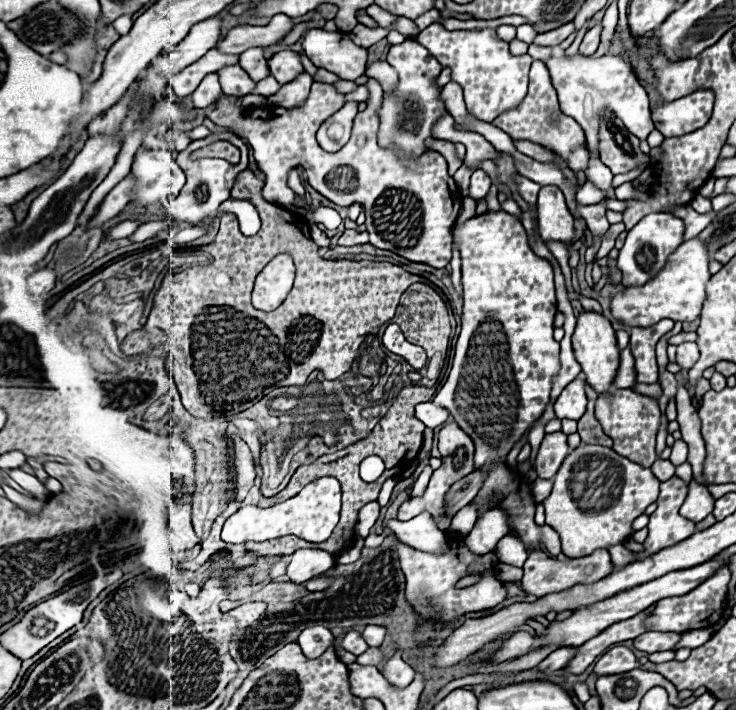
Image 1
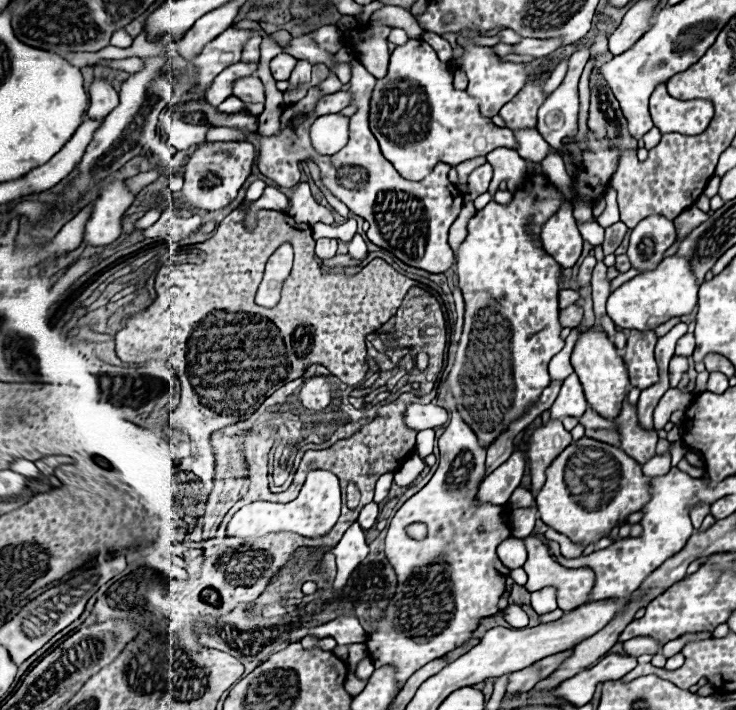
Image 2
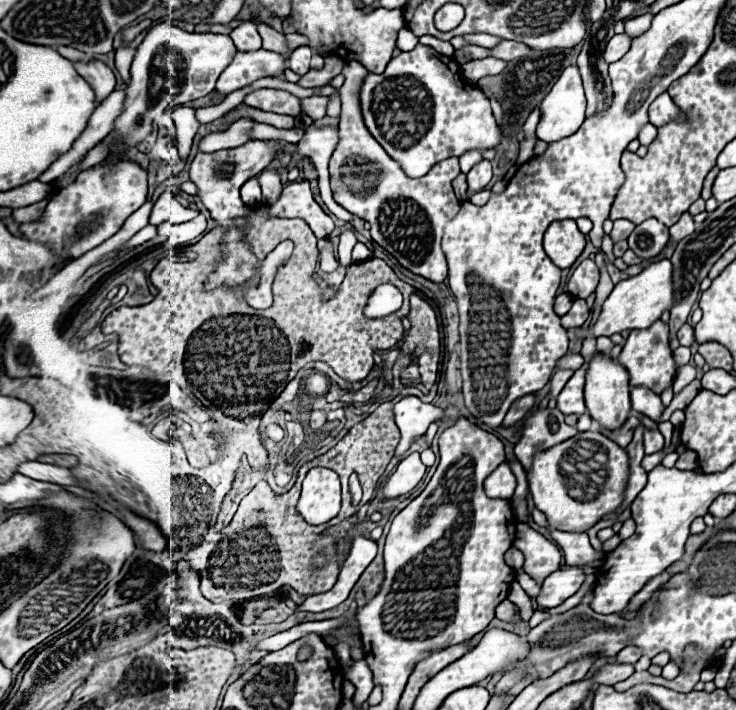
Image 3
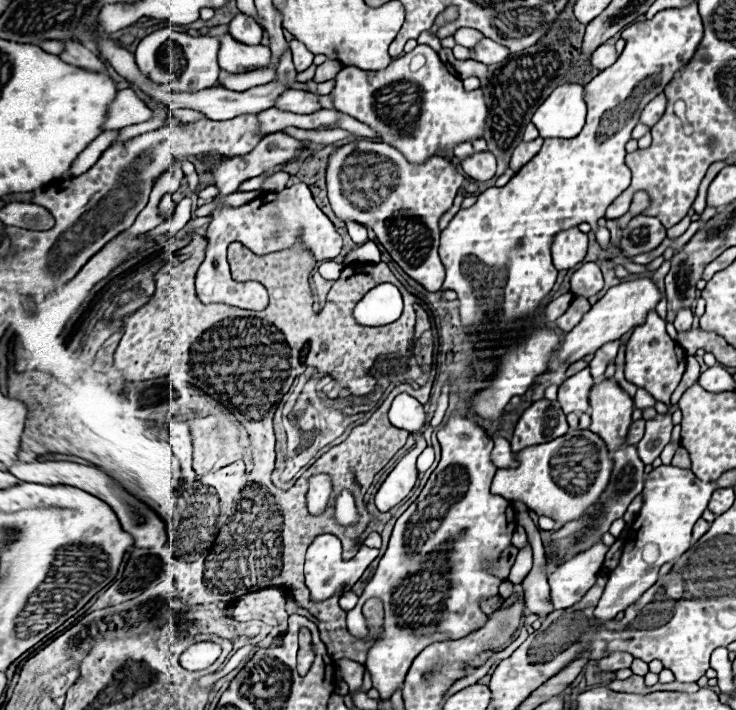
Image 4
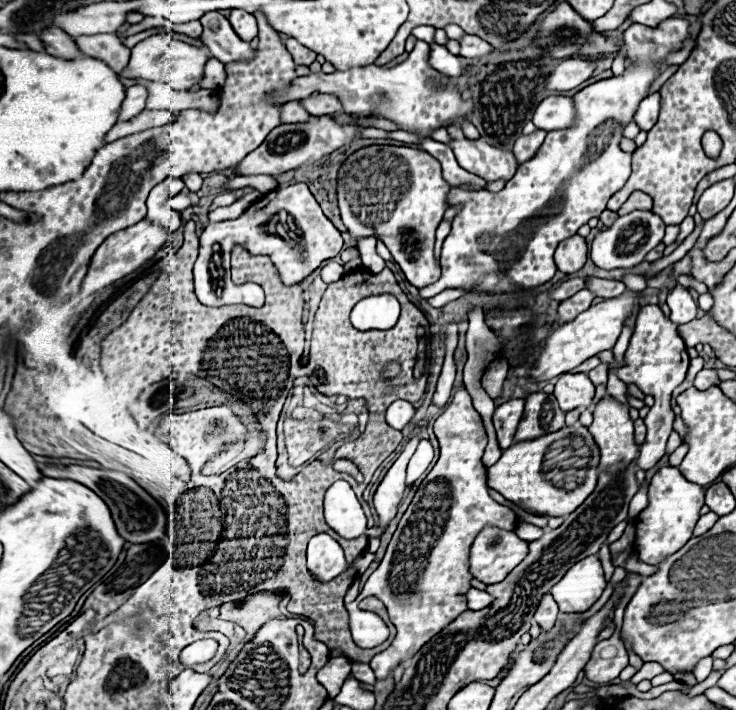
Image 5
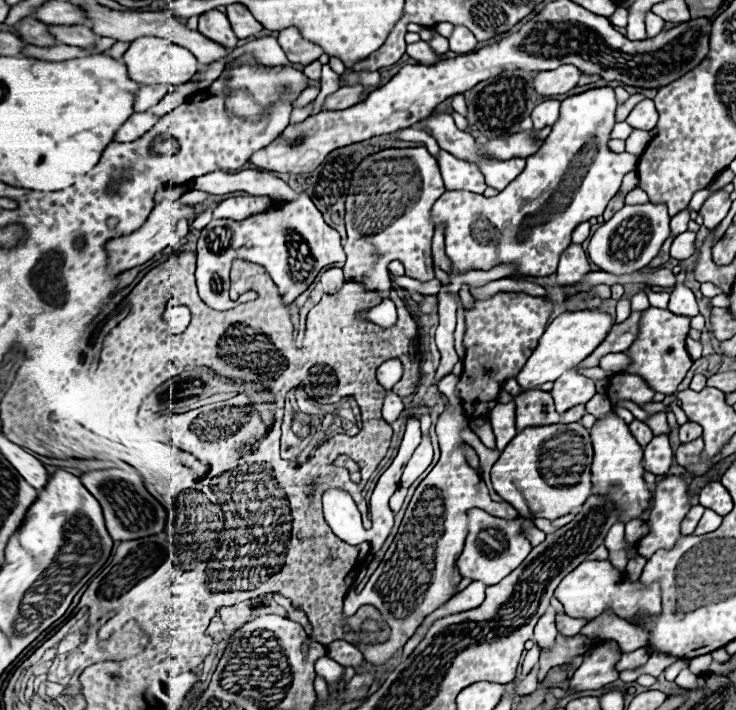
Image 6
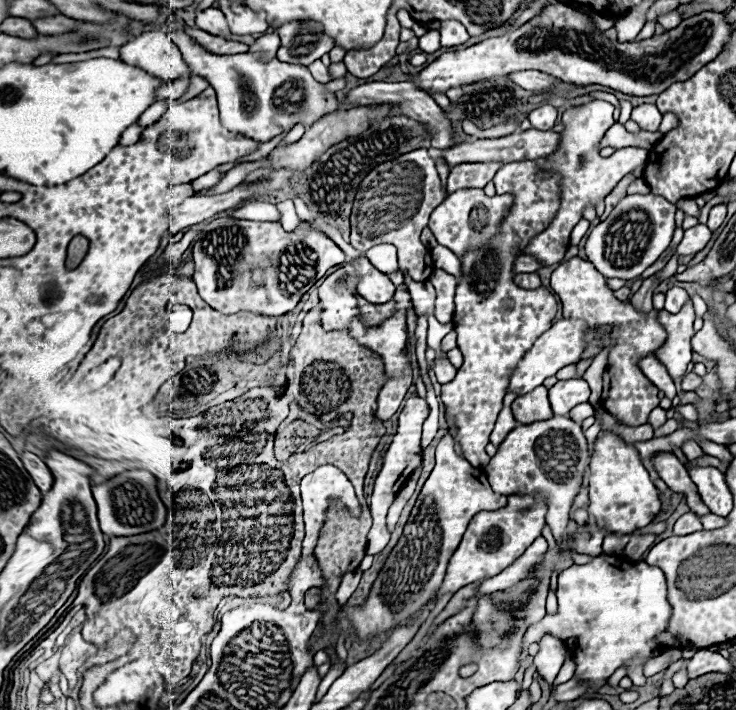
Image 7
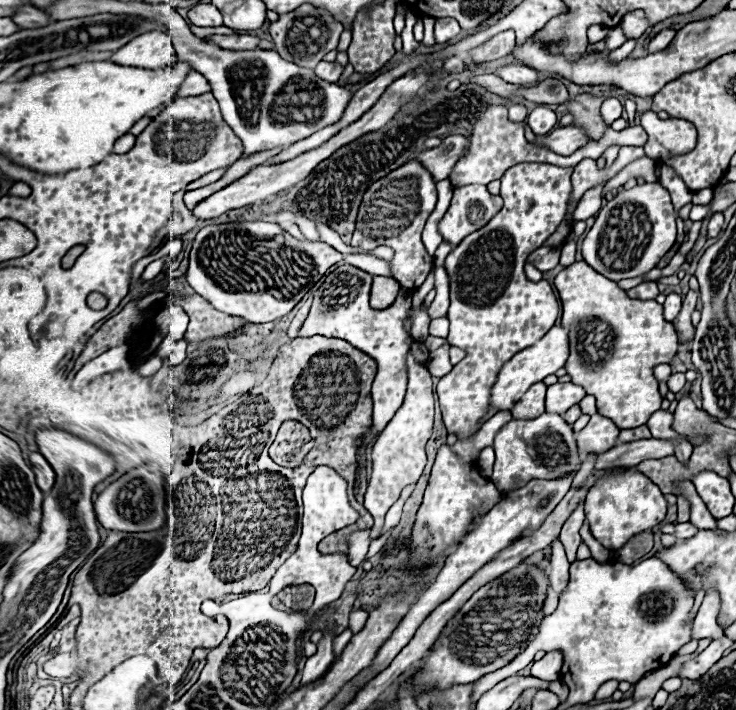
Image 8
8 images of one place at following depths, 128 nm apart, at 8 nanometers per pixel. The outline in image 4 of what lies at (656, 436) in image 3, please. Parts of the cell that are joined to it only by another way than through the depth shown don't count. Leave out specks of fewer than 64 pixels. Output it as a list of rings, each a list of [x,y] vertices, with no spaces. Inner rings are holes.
[[[670,412],[656,414],[656,418],[646,420],[646,434],[636,444],[640,460],[644,464],[652,464],[660,456],[662,448],[670,442],[672,428],[674,428],[674,424],[672,424],[672,418],[670,418]]]

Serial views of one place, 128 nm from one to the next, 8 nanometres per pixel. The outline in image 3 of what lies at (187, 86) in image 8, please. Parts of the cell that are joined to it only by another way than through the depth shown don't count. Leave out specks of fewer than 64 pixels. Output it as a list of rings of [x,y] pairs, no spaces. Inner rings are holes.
[[[114,90],[106,100],[102,100],[102,104],[94,110],[88,128],[84,130],[84,134],[74,142],[74,146],[60,158],[56,160],[38,180],[40,182],[54,182],[56,178],[60,178],[72,164],[76,164],[78,160],[84,158],[84,154],[88,150],[92,150],[104,136],[108,136],[114,128],[114,120],[122,114],[124,108],[124,90]]]

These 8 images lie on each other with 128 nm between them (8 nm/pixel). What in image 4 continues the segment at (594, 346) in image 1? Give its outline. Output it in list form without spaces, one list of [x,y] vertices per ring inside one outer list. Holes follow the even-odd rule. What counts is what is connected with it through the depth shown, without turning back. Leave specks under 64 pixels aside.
[[[602,380],[590,390],[590,408],[590,430],[604,440],[608,452],[618,450],[632,424],[632,398],[614,380]]]

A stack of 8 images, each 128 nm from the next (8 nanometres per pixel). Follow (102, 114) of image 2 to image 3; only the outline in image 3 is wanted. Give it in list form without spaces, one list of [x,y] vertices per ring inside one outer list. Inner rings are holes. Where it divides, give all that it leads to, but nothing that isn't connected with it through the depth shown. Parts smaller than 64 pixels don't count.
[[[100,60],[74,62],[74,68],[78,70],[80,76],[84,76],[86,82],[92,84],[92,88],[98,96],[98,102],[102,102],[114,90],[114,84],[116,84],[114,72],[104,62],[100,62]]]

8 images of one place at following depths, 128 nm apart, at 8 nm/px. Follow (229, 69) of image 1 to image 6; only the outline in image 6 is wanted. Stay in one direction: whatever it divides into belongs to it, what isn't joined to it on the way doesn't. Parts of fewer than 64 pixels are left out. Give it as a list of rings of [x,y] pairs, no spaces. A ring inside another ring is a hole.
[[[358,84],[356,86],[342,86],[338,92],[334,92],[332,96],[326,98],[324,110],[344,110],[344,108],[350,108],[350,106],[362,102],[374,90],[376,88],[360,88]]]

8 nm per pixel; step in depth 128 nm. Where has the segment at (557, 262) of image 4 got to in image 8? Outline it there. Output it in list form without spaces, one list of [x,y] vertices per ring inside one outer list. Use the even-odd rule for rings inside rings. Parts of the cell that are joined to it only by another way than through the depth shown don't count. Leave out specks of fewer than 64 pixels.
[[[574,262],[564,268],[556,278],[559,300],[562,300],[562,328],[570,328],[570,360],[566,360],[566,372],[574,384],[582,384],[586,394],[596,398],[598,414],[614,420],[622,430],[638,428],[660,410],[662,396],[658,392],[658,380],[652,370],[658,364],[670,362],[676,356],[678,336],[672,322],[662,318],[662,304],[656,300],[636,300],[626,294],[614,280],[594,272],[586,262]]]

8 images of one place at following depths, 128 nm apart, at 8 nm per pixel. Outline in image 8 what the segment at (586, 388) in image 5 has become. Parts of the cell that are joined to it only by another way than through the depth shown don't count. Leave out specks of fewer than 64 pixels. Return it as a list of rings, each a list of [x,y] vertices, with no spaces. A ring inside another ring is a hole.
[[[572,382],[566,384],[552,384],[548,386],[546,392],[546,412],[556,412],[556,414],[564,414],[570,406],[578,404],[582,398],[586,396],[582,386],[576,386]]]

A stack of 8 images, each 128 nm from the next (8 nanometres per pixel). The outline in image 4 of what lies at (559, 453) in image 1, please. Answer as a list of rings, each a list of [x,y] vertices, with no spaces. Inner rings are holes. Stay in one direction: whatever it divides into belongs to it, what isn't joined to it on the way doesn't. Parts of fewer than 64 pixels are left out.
[[[536,400],[520,416],[514,434],[512,434],[512,452],[518,452],[526,446],[544,444],[568,432],[566,414],[562,412],[556,400]]]

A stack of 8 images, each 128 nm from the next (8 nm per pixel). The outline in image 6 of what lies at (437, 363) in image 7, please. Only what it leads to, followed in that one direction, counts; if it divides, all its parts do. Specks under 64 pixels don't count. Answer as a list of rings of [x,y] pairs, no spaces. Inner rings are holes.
[[[448,374],[448,376],[444,376],[438,382],[438,390],[448,396],[450,404],[454,406],[454,412],[442,412],[442,416],[440,416],[440,420],[436,424],[436,432],[438,432],[438,440],[440,440],[440,460],[432,468],[432,472],[420,482],[420,486],[416,488],[416,492],[412,496],[412,502],[410,502],[410,506],[406,510],[406,516],[402,520],[402,526],[400,526],[398,536],[396,536],[396,550],[394,550],[394,554],[392,556],[384,556],[384,560],[380,562],[378,570],[370,576],[366,588],[360,594],[354,594],[354,596],[348,594],[346,600],[344,600],[344,616],[356,614],[356,610],[360,606],[374,606],[376,610],[380,610],[380,614],[384,616],[386,624],[390,626],[390,638],[384,644],[372,644],[372,646],[370,644],[362,644],[362,646],[358,646],[358,650],[364,654],[364,658],[372,666],[382,666],[388,658],[392,658],[392,654],[398,648],[402,648],[406,644],[406,640],[416,632],[416,628],[422,624],[424,616],[428,616],[430,612],[434,612],[438,606],[442,606],[444,602],[448,602],[454,596],[454,588],[462,580],[462,576],[458,574],[458,568],[456,568],[456,560],[458,560],[458,556],[460,556],[460,552],[464,548],[464,540],[466,540],[466,534],[468,534],[468,516],[466,516],[466,512],[470,508],[480,508],[480,510],[486,510],[492,516],[506,518],[506,520],[512,520],[512,518],[518,516],[518,512],[510,504],[494,502],[490,498],[486,482],[478,476],[478,472],[474,468],[468,466],[468,462],[464,458],[464,452],[462,452],[462,444],[464,442],[460,438],[460,428],[468,424],[468,418],[464,416],[464,410],[460,406],[458,396],[454,394],[456,384],[458,384],[458,376],[456,374]]]

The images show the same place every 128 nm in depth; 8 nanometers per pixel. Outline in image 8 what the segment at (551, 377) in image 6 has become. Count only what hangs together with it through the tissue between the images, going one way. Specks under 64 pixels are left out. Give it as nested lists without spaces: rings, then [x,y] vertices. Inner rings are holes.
[[[554,325],[542,340],[538,340],[538,344],[524,348],[522,352],[514,354],[506,364],[502,364],[496,382],[492,386],[490,410],[498,410],[498,412],[510,410],[532,384],[542,382],[548,374],[554,374],[558,368],[562,368],[566,364],[566,358],[568,358],[568,330]]]

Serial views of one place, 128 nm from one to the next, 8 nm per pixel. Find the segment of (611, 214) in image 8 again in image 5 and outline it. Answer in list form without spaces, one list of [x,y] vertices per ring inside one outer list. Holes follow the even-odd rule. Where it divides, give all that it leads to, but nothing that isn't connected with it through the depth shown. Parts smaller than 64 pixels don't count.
[[[634,210],[630,214],[618,216],[612,226],[608,226],[606,230],[596,234],[592,248],[590,248],[590,258],[596,266],[600,266],[604,270],[634,268],[636,264],[644,262],[644,256],[662,242],[664,226],[666,224],[662,222],[662,218],[654,216],[654,212],[650,212],[650,210]]]

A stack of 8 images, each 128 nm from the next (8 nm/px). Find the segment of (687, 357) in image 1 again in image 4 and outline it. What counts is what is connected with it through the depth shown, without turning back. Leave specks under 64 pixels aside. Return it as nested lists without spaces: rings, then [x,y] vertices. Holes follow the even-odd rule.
[[[680,308],[680,310],[676,312],[674,326],[676,326],[678,332],[690,330],[690,326],[692,326],[692,310],[690,310],[690,308]]]

